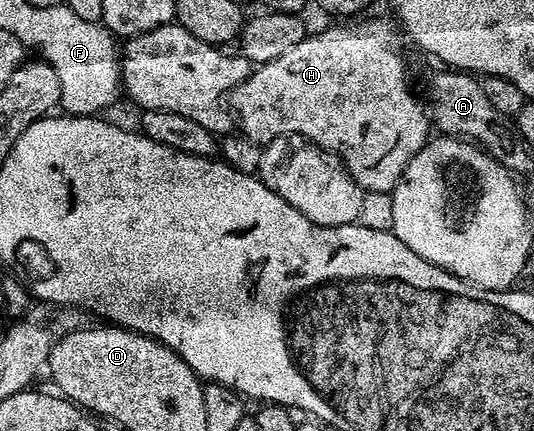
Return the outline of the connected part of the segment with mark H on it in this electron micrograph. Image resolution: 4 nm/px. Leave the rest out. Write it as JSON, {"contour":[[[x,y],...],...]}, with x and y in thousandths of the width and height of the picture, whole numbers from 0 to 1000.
{"contour":[[[682,49],[667,77],[629,53],[609,77],[592,77],[586,86],[573,81],[566,100],[543,109],[536,128],[478,153],[468,176],[431,218],[431,253],[446,283],[448,306],[489,341],[528,313],[566,313],[596,343],[627,355],[684,448],[732,448],[768,369],[775,369],[779,353],[803,325],[805,271],[764,190],[764,151],[749,116],[751,79],[728,49]]]}

